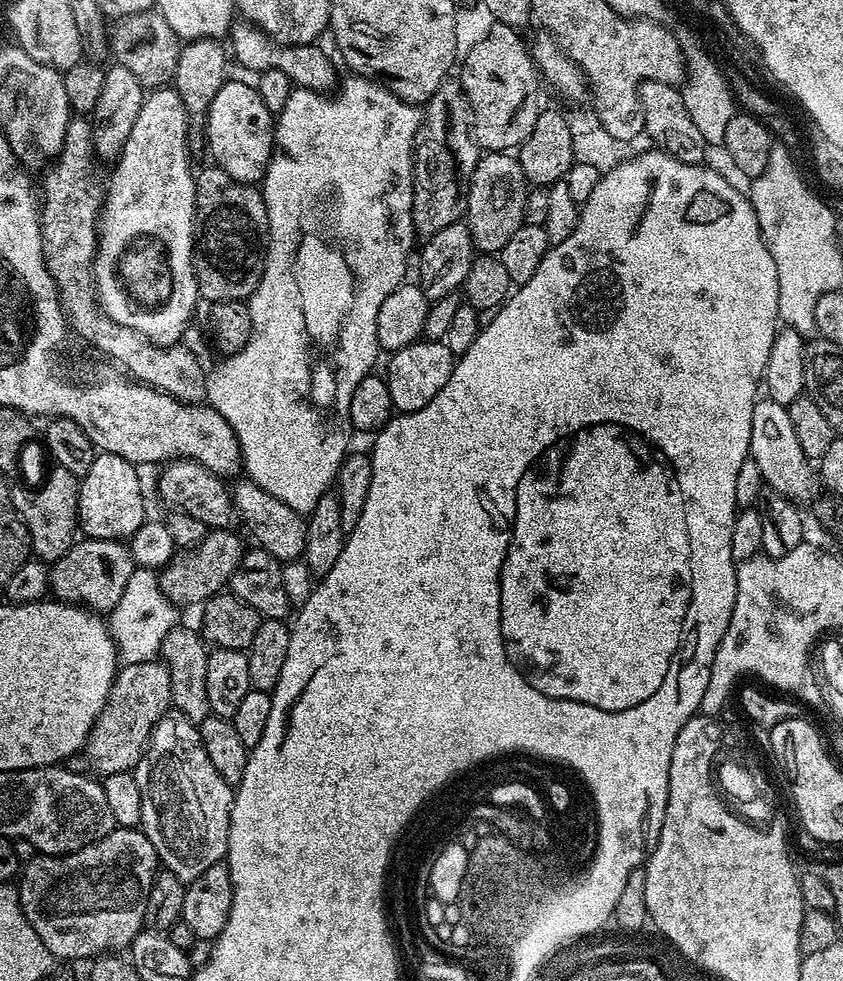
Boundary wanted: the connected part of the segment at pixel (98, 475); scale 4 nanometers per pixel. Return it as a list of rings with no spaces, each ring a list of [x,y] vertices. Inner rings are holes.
[[[100,452],[93,458],[88,472],[79,477],[78,528],[85,537],[94,540],[118,540],[132,538],[146,521],[144,492],[140,489],[137,465],[118,458],[118,454]]]

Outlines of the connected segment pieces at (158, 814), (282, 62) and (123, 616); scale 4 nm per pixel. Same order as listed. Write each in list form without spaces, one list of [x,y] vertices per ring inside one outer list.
[[[173,711],[157,722],[148,739],[148,747],[136,763],[134,775],[138,790],[142,790],[142,835],[154,846],[159,863],[167,871],[187,882],[227,857],[234,788],[224,781],[218,770],[214,770],[210,758],[206,758],[199,727],[183,711]]]
[[[238,20],[229,28],[228,44],[233,59],[236,58],[238,63],[254,74],[265,72],[268,68],[278,69],[291,78],[293,85],[315,92],[327,93],[337,85],[338,75],[331,60],[315,43],[277,44],[251,21]]]
[[[133,567],[126,582],[126,590],[122,590],[122,598],[118,598],[118,606],[111,609],[106,620],[108,631],[112,633],[112,641],[116,644],[117,657],[124,664],[157,659],[166,641],[171,637],[168,635],[176,624],[176,612],[177,605],[164,593],[159,575],[151,568]]]

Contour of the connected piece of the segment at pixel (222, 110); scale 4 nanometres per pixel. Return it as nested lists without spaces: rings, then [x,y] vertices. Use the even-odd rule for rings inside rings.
[[[229,78],[222,90],[214,94],[206,117],[208,124],[208,152],[213,156],[215,167],[230,178],[243,184],[259,185],[266,174],[266,166],[272,153],[274,113],[262,102],[258,90],[248,81]]]

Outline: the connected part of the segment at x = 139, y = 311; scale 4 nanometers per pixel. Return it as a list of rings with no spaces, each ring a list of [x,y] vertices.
[[[165,86],[149,91],[144,97],[142,106],[138,110],[138,119],[134,122],[134,127],[130,130],[130,138],[126,138],[126,146],[120,151],[118,159],[115,161],[116,169],[112,172],[112,180],[106,186],[104,207],[100,213],[100,223],[98,225],[98,243],[96,245],[96,256],[92,259],[92,278],[96,286],[96,300],[100,304],[101,310],[118,326],[128,326],[138,334],[145,336],[151,344],[157,346],[176,346],[181,343],[184,331],[188,328],[188,323],[192,320],[192,311],[196,308],[196,300],[200,296],[200,291],[196,285],[196,265],[194,263],[194,237],[192,234],[192,219],[196,213],[196,177],[194,167],[188,161],[188,124],[190,117],[186,106],[182,106],[182,98],[173,87]]]

